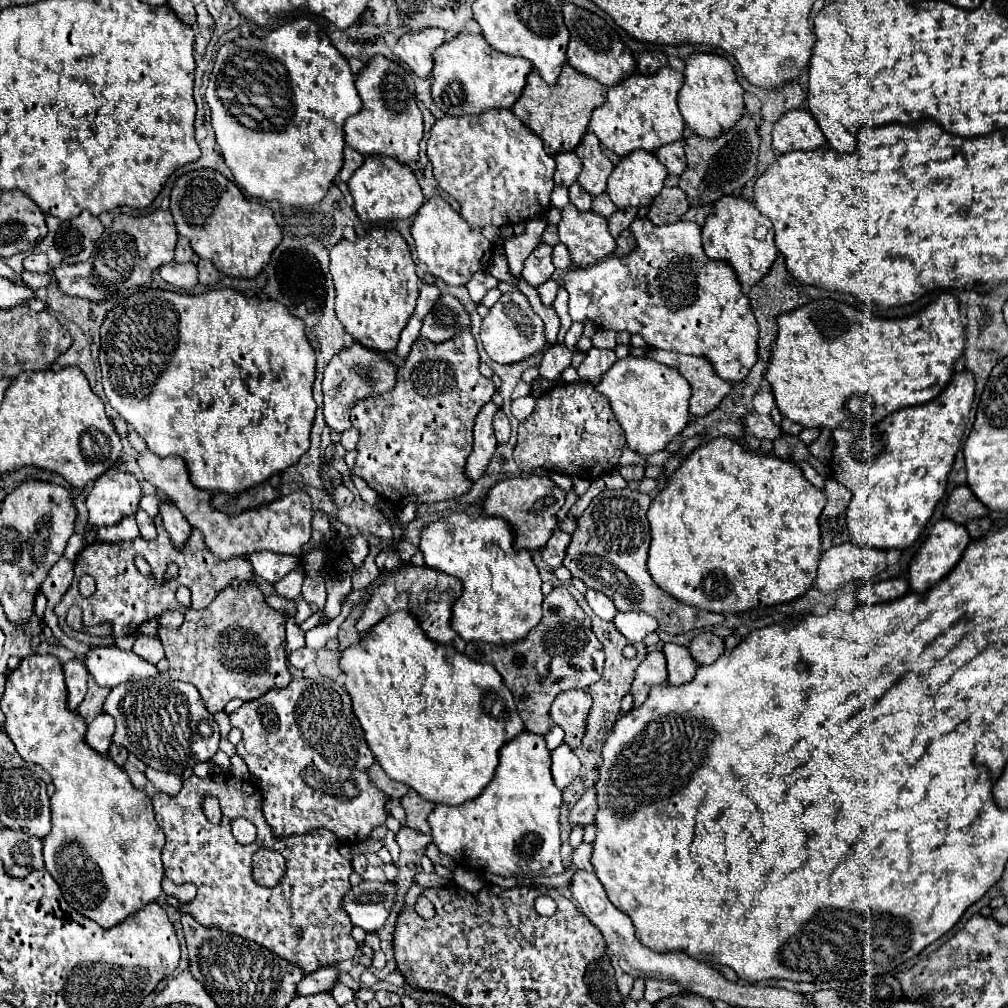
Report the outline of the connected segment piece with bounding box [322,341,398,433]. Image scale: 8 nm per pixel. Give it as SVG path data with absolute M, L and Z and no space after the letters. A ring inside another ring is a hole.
M354 341L350 347L344 347L340 353L336 353L336 357L330 359L330 363L324 369L322 389L324 389L324 417L328 427L338 433L346 431L350 427L352 405L356 405L356 401L370 399L374 395L394 389L396 377L398 367L392 361L388 361L386 353L368 349L358 341Z

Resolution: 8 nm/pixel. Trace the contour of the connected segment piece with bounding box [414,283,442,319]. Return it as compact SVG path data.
M422 283L422 287L420 287L420 297L418 297L418 305L416 305L414 315L416 315L418 319L424 319L440 295L442 295L442 293L440 293L440 289L438 289L436 285L426 285L426 283Z

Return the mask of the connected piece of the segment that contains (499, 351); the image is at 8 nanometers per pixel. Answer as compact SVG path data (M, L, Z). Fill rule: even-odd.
M512 291L512 293L504 293L496 305L488 311L488 315L482 321L482 329L480 329L480 339L482 345L486 349L486 353L490 355L492 361L508 365L508 363L516 363L522 361L534 353L538 353L544 345L546 345L546 337L544 337L544 323L542 319L532 311L528 299L524 293L520 291Z

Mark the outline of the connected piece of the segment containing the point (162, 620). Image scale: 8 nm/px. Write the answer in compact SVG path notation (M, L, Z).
M167 611L157 618L160 626L178 628L184 622L184 614L179 611Z

